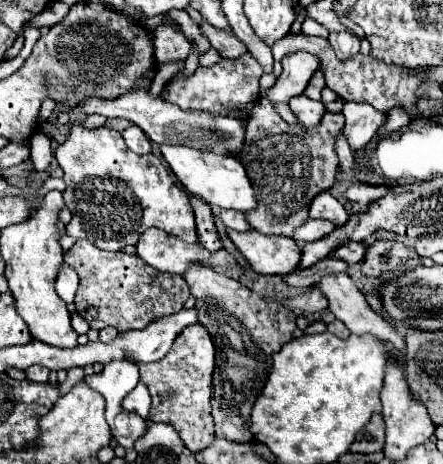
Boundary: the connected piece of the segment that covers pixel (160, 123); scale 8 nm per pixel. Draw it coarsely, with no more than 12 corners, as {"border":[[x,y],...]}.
{"border":[[145,80],[85,114],[135,122],[155,144],[239,154],[245,122],[179,110]]}

